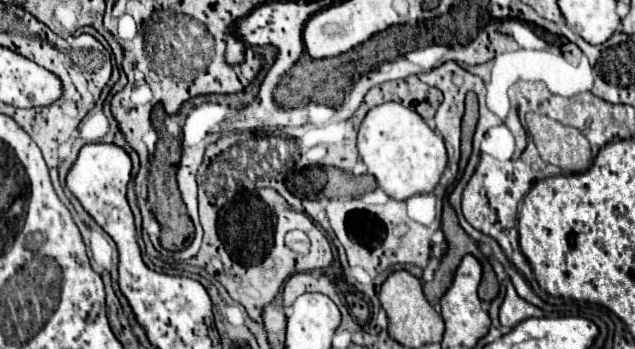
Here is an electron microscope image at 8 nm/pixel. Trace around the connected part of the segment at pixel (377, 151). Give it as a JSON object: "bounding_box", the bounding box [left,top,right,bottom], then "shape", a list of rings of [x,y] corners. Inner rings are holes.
{"bounding_box":[359,103,447,199],"shape":[[[383,103],[373,107],[359,127],[359,155],[379,187],[393,199],[409,199],[417,193],[433,193],[445,165],[447,151],[443,139],[411,109],[399,103]]]}

